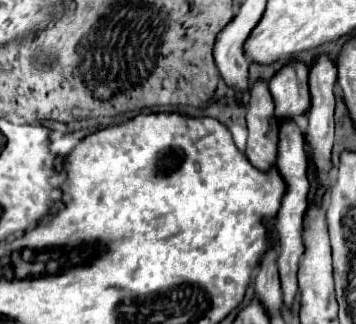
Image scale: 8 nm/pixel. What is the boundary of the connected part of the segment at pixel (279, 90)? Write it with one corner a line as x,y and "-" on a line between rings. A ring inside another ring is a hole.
290,59
270,79
270,93
276,105
276,119
300,117
306,113
310,107
308,67
298,59

